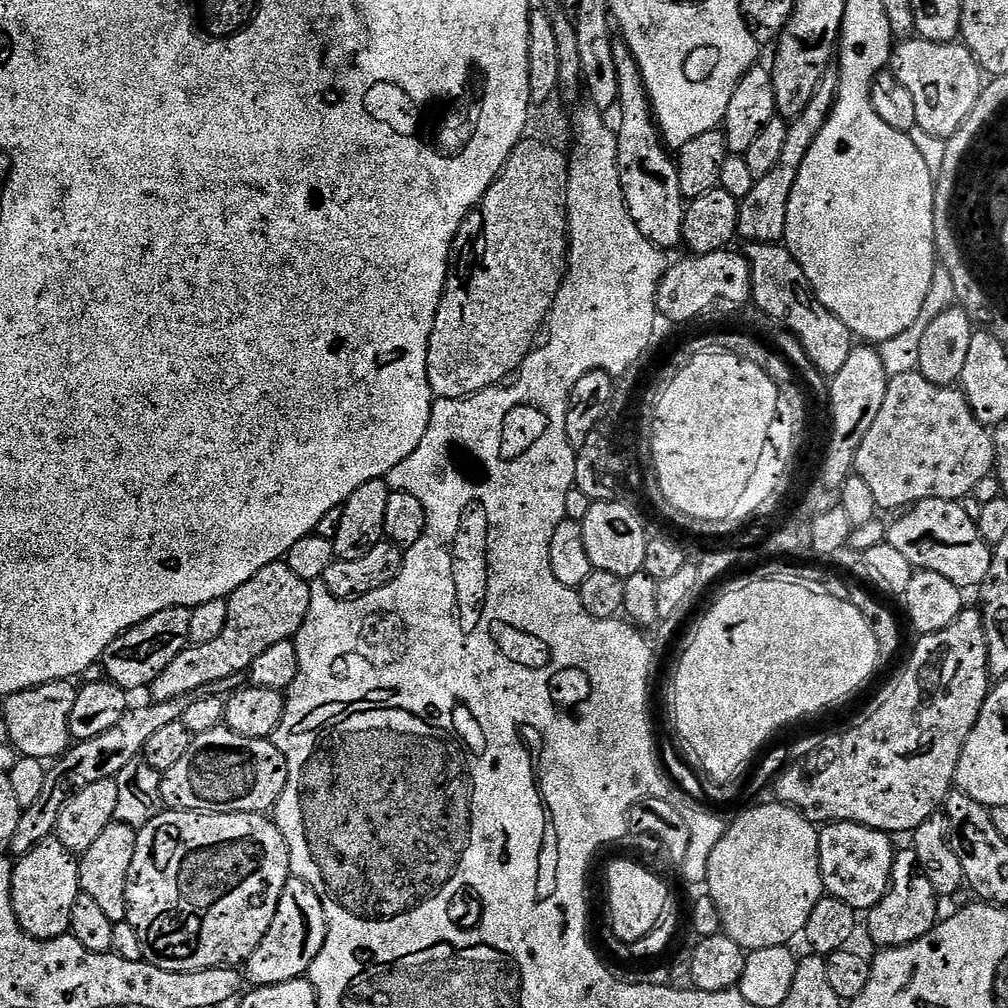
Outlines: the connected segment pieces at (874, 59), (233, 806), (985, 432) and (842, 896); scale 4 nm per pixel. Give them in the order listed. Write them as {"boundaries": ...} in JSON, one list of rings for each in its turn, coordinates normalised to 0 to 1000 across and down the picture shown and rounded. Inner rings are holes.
{"boundaries":[[[[831,40],[829,48],[829,96],[825,108],[808,137],[799,159],[791,169],[789,181],[784,188],[783,202],[780,204],[779,228],[776,241],[783,252],[792,260],[800,272],[802,283],[811,298],[819,304],[836,321],[843,326],[846,334],[857,339],[874,339],[895,331],[909,317],[914,316],[920,290],[924,286],[927,268],[931,263],[927,238],[927,176],[919,167],[919,160],[904,141],[901,134],[891,128],[885,128],[867,109],[864,103],[864,89],[868,76],[884,63],[887,40]]],[[[223,720],[191,729],[188,743],[181,752],[161,766],[159,792],[168,803],[180,806],[256,806],[266,808],[273,803],[276,792],[284,780],[286,761],[282,749],[269,733],[249,734],[234,728]]],[[[912,367],[884,374],[870,414],[849,446],[847,468],[863,482],[870,505],[900,506],[916,495],[955,497],[988,463],[984,430],[962,407],[960,396],[948,383],[928,381]]],[[[831,813],[828,815],[821,815],[813,822],[813,826],[813,870],[817,876],[818,886],[822,890],[834,893],[839,899],[848,903],[860,903],[865,901],[871,895],[875,895],[875,891],[881,886],[881,876],[885,873],[885,856],[889,850],[890,842],[885,841],[886,830],[879,825],[872,825],[870,821],[860,821],[858,817],[844,817],[838,813]]]]}

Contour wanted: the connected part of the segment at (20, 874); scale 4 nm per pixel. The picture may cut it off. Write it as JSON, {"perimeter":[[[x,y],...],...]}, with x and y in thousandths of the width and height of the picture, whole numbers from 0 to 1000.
{"perimeter":[[[44,831],[33,836],[32,840],[23,846],[19,854],[15,854],[12,862],[12,898],[14,907],[27,929],[36,933],[53,933],[59,929],[68,928],[71,916],[69,907],[73,903],[73,895],[79,890],[79,858],[76,850],[68,845],[62,835],[55,831]]]}

